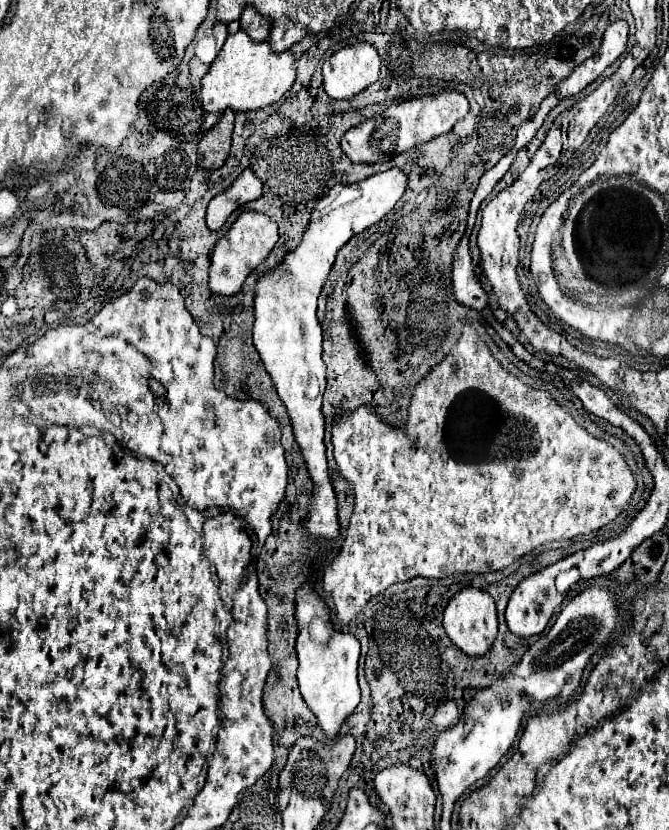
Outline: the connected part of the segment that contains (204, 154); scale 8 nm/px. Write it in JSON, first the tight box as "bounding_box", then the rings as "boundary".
{"bounding_box":[198,109,234,169],"boundary":[[[226,109],[220,121],[206,131],[198,143],[198,165],[202,169],[218,169],[224,165],[230,151],[230,137],[234,129],[234,111]]]}

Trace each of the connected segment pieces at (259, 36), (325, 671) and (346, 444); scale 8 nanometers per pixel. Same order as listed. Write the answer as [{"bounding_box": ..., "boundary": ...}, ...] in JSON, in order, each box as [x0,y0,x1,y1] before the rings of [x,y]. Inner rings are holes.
[{"bounding_box":[240,7,270,41],"boundary":[[[246,7],[242,17],[240,17],[240,29],[244,29],[248,35],[254,37],[254,41],[266,41],[268,35],[270,35],[270,19],[262,17],[256,7]]]},{"bounding_box":[296,583,360,739],"boundary":[[[304,583],[296,593],[296,621],[300,627],[296,639],[298,651],[298,683],[300,693],[310,711],[316,715],[320,729],[326,737],[334,739],[346,721],[348,715],[360,703],[360,687],[358,687],[358,659],[360,659],[360,643],[350,633],[330,635],[330,615],[326,603],[314,593],[312,583]]]},{"bounding_box":[320,325,636,625],"boundary":[[[472,325],[462,327],[462,335],[454,345],[454,349],[434,369],[430,369],[420,383],[416,383],[410,395],[408,417],[398,427],[392,427],[382,419],[382,415],[378,413],[378,405],[360,405],[358,409],[332,419],[332,445],[334,445],[334,459],[338,465],[338,473],[350,483],[354,493],[354,511],[340,551],[332,557],[330,563],[320,565],[322,571],[320,575],[322,575],[322,589],[328,595],[332,595],[334,613],[338,621],[344,625],[350,623],[374,595],[382,593],[392,583],[408,581],[418,575],[428,579],[442,579],[454,573],[500,571],[546,541],[560,541],[560,539],[572,539],[576,535],[588,535],[614,521],[626,509],[636,489],[636,475],[626,465],[626,459],[608,441],[592,437],[584,427],[580,427],[576,419],[564,407],[560,407],[548,391],[532,389],[526,383],[522,383],[518,377],[508,373],[492,357],[488,345]]]}]

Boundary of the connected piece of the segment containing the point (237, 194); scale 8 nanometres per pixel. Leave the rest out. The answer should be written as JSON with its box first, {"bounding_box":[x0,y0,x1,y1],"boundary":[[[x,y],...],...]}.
{"bounding_box":[206,169,262,231],"boundary":[[[244,169],[224,193],[216,195],[208,203],[208,215],[206,215],[208,227],[212,231],[218,231],[240,205],[254,201],[260,195],[262,195],[262,181],[254,175],[252,169]]]}

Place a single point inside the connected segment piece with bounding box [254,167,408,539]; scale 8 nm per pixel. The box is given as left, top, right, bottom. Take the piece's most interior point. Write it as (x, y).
(287, 334)

